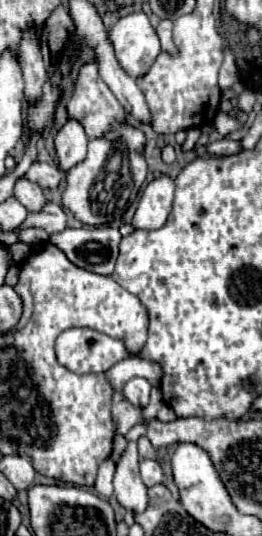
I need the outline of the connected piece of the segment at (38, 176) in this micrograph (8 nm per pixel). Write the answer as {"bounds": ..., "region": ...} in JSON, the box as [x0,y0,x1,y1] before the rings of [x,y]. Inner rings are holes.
{"bounds":[25,161,67,191],"region":[[[33,161],[33,165],[25,173],[25,179],[33,181],[41,189],[49,189],[49,191],[55,191],[65,177],[67,177],[67,171],[61,171],[55,165],[47,165],[47,163],[39,163],[39,161]]]}

